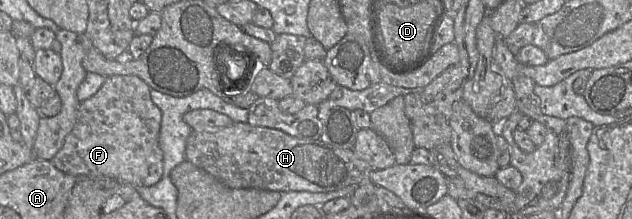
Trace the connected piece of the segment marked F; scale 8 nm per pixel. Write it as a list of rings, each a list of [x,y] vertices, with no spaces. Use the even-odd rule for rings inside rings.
[[[134,75],[106,77],[93,96],[80,102],[76,121],[63,147],[50,162],[57,169],[77,178],[112,178],[134,187],[158,183],[163,175],[163,151],[159,145],[162,113],[152,101],[150,90],[146,82]]]

